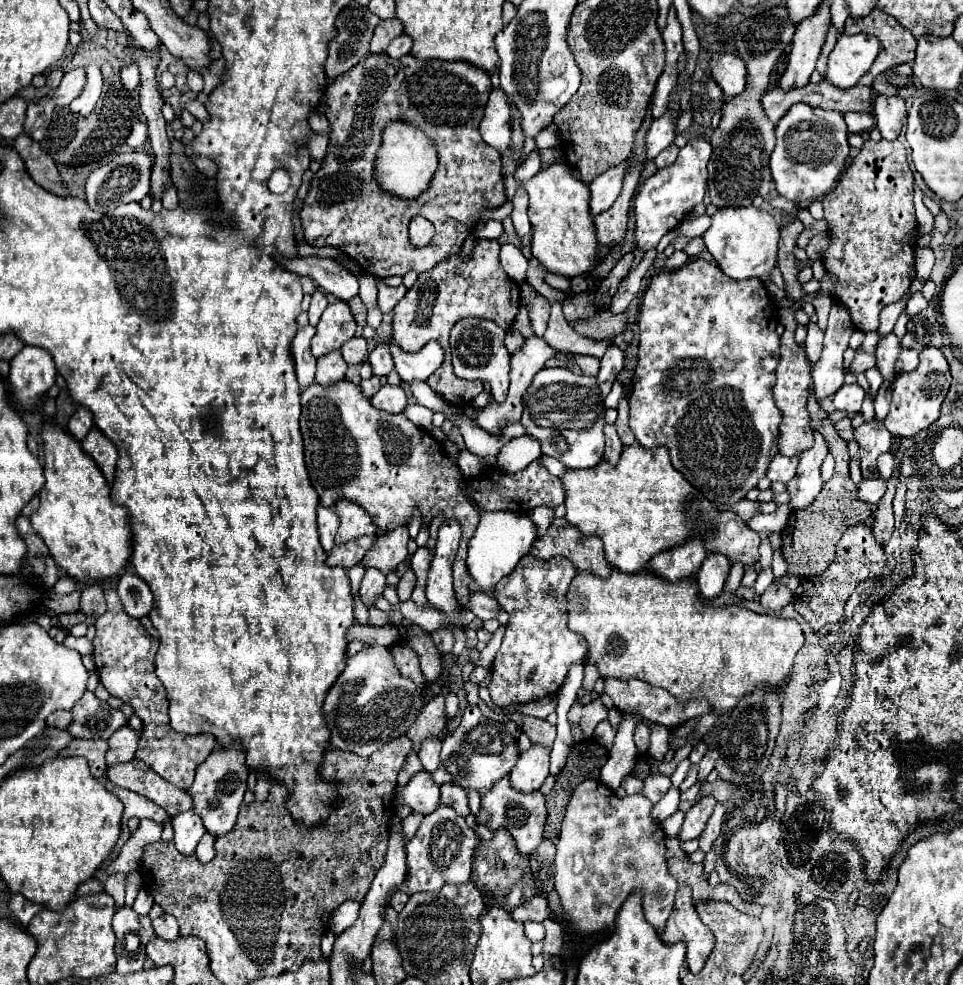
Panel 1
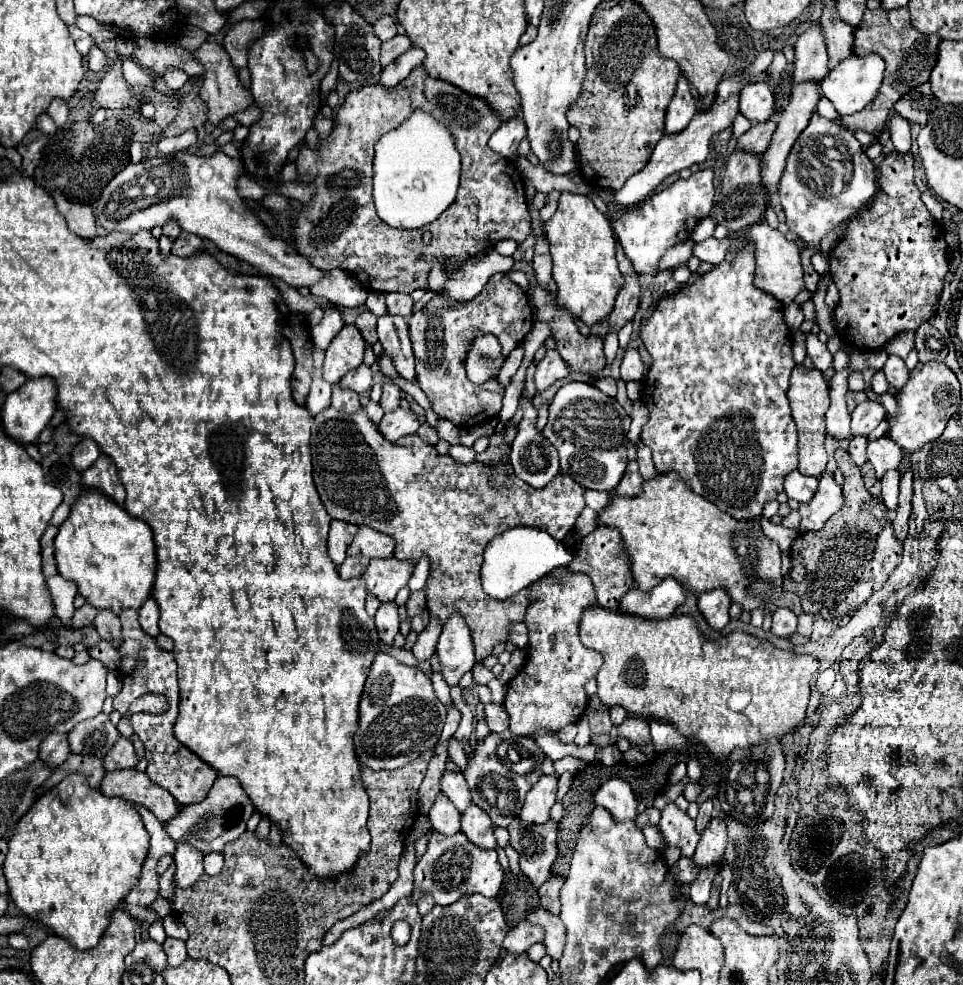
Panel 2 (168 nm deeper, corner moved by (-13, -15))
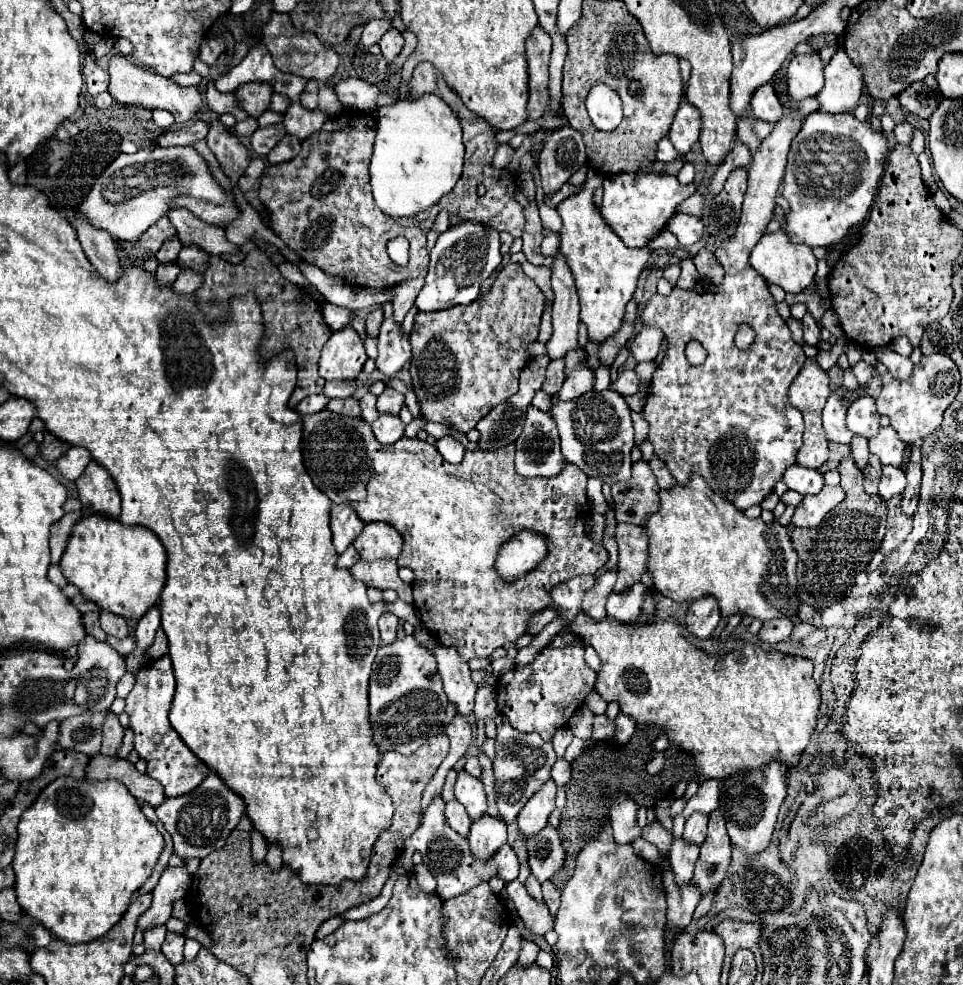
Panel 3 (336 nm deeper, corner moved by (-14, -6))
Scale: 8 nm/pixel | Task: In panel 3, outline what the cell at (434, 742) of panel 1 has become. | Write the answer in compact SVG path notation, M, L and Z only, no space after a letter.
M465 769L457 773L455 799L467 809L471 819L477 819L487 813L487 797L485 797L483 783L477 777L471 777Z

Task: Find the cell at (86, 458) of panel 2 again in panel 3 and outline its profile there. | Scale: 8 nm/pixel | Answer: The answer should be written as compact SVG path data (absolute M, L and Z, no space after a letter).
M71 447L71 449L57 461L57 467L59 467L59 471L61 471L67 479L75 481L75 479L83 473L83 469L87 467L89 461L91 461L91 453L89 453L85 447Z

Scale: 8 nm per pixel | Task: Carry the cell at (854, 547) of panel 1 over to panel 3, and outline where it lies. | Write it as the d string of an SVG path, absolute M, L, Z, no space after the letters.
M895 495L893 499L887 501L887 533L883 537L881 549L883 555L887 557L889 553L893 553L895 549L899 549L899 545L905 541L905 537L911 533L911 517L907 517L901 511L901 495Z

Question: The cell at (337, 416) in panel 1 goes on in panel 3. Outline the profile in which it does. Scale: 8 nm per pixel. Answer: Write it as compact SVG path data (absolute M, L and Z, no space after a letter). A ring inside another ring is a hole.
M323 409L305 415L303 425L303 459L313 483L333 503L347 503L353 507L365 523L383 521L403 535L403 551L397 557L397 563L415 573L411 587L423 625L439 639L439 643L455 645L459 655L467 661L473 657L489 657L493 649L503 647L507 641L515 643L525 633L529 617L551 605L551 587L565 583L575 575L595 575L609 559L605 547L587 537L587 475L571 463L567 463L555 477L527 479L513 467L513 443L497 447L495 451L465 451L463 461L451 465L433 445L417 437L401 437L401 447L379 443L365 419L351 419ZM523 529L545 535L549 539L549 555L517 583L507 583L495 573L493 561L499 547Z

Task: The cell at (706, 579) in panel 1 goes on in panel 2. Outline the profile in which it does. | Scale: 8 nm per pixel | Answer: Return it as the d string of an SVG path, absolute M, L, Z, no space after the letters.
M722 590L720 592L704 592L702 596L698 596L698 610L706 618L708 626L716 632L720 632L730 622L730 616L728 616L730 598L726 598L726 594Z

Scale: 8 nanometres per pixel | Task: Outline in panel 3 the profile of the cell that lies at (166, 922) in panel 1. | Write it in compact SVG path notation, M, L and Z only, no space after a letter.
M167 933L161 951L165 953L165 957L173 965L179 965L183 961L183 945L185 945L185 937L183 935L179 935L179 933Z

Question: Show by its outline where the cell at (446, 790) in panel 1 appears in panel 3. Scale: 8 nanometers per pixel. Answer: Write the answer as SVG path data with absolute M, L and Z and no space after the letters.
M483 815L483 819L475 819L471 823L467 839L475 857L489 859L501 845L507 843L507 829L497 817Z

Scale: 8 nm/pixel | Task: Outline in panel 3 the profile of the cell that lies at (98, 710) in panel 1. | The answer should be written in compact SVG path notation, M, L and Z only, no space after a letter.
M97 711L97 713L83 713L69 717L61 723L61 735L59 745L63 749L81 751L85 755L97 755L101 749L101 727L103 719L109 711Z

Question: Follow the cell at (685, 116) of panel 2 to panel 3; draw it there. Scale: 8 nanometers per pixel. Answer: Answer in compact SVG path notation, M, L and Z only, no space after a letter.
M683 97L679 103L679 109L677 109L677 115L673 119L671 131L669 131L669 139L671 139L673 147L679 153L689 153L693 143L699 139L699 129L701 129L699 111Z

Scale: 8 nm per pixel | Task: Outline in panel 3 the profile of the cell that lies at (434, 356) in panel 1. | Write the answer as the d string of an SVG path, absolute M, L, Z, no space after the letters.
M395 317L385 319L379 331L379 357L377 369L387 377L397 373L411 359L411 343L409 335L403 331L403 325L395 321Z

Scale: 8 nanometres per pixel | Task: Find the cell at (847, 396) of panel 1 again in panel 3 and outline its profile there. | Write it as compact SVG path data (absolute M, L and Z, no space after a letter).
M863 395L855 399L847 411L847 427L865 439L871 439L879 431L879 413L875 407L875 399L869 395Z

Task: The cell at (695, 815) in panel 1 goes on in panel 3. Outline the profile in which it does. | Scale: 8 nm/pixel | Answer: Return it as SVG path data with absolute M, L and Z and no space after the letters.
M713 811L709 815L709 833L701 845L701 855L695 865L693 883L701 889L701 893L717 889L727 873L729 863L731 863L731 839L725 831L723 815L719 815L719 811Z

